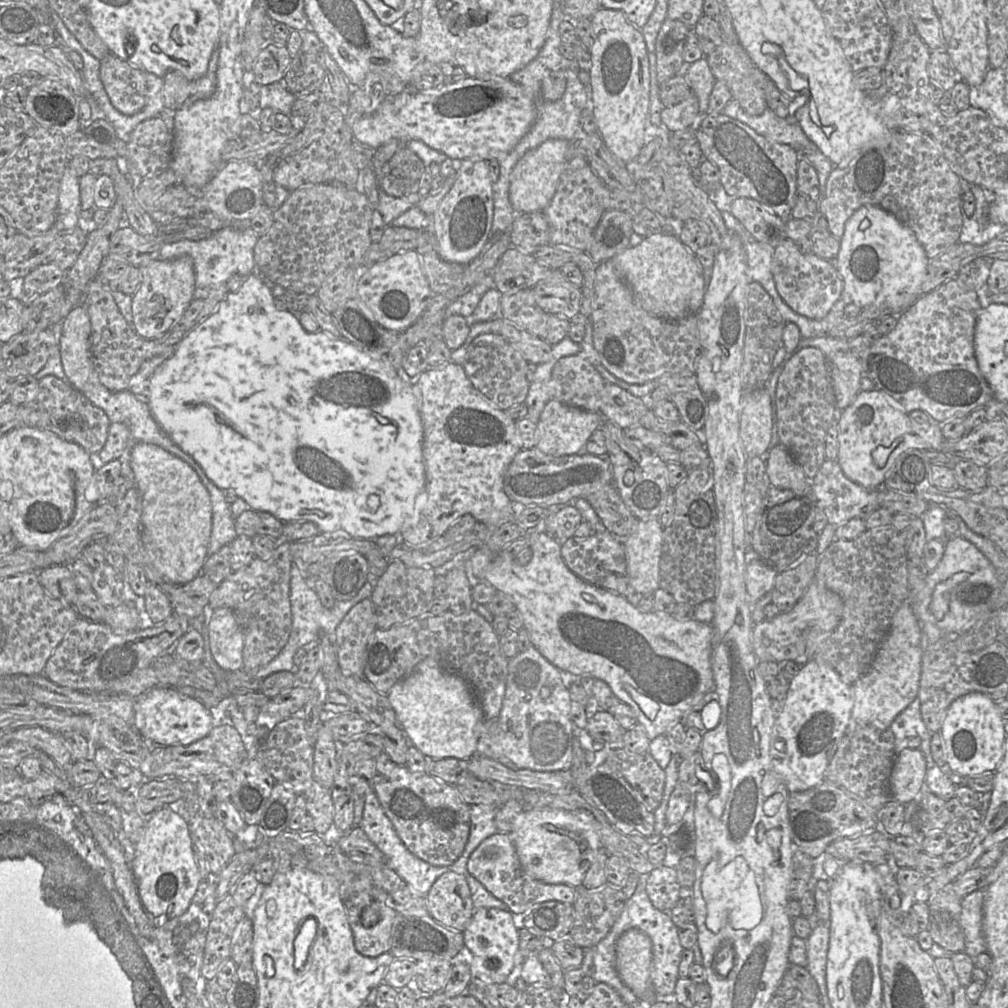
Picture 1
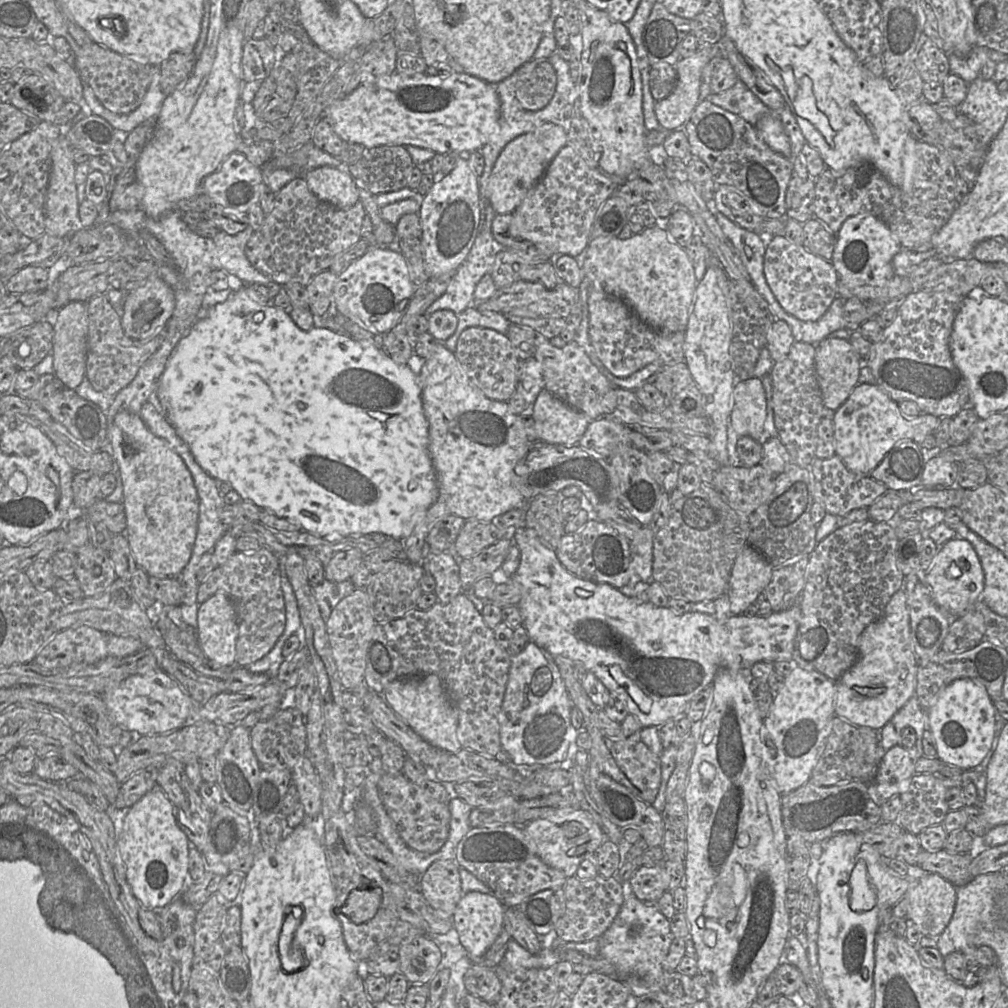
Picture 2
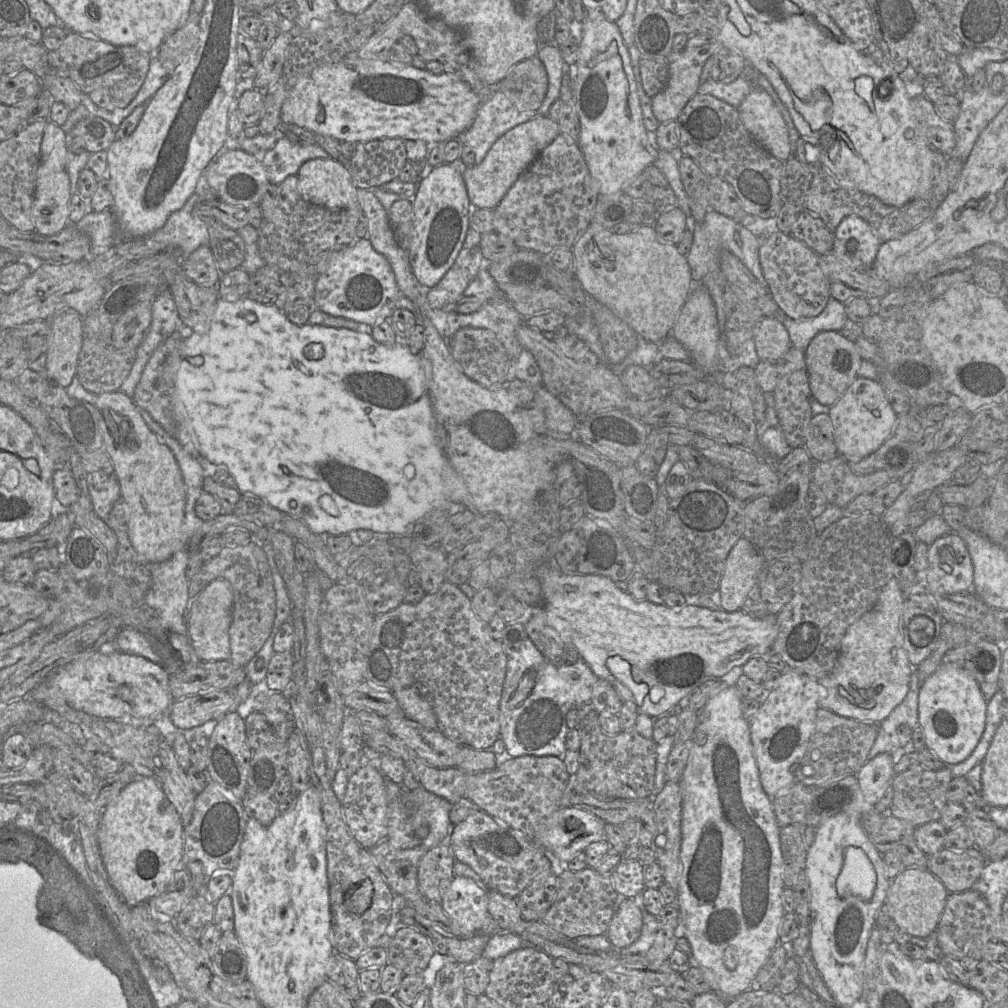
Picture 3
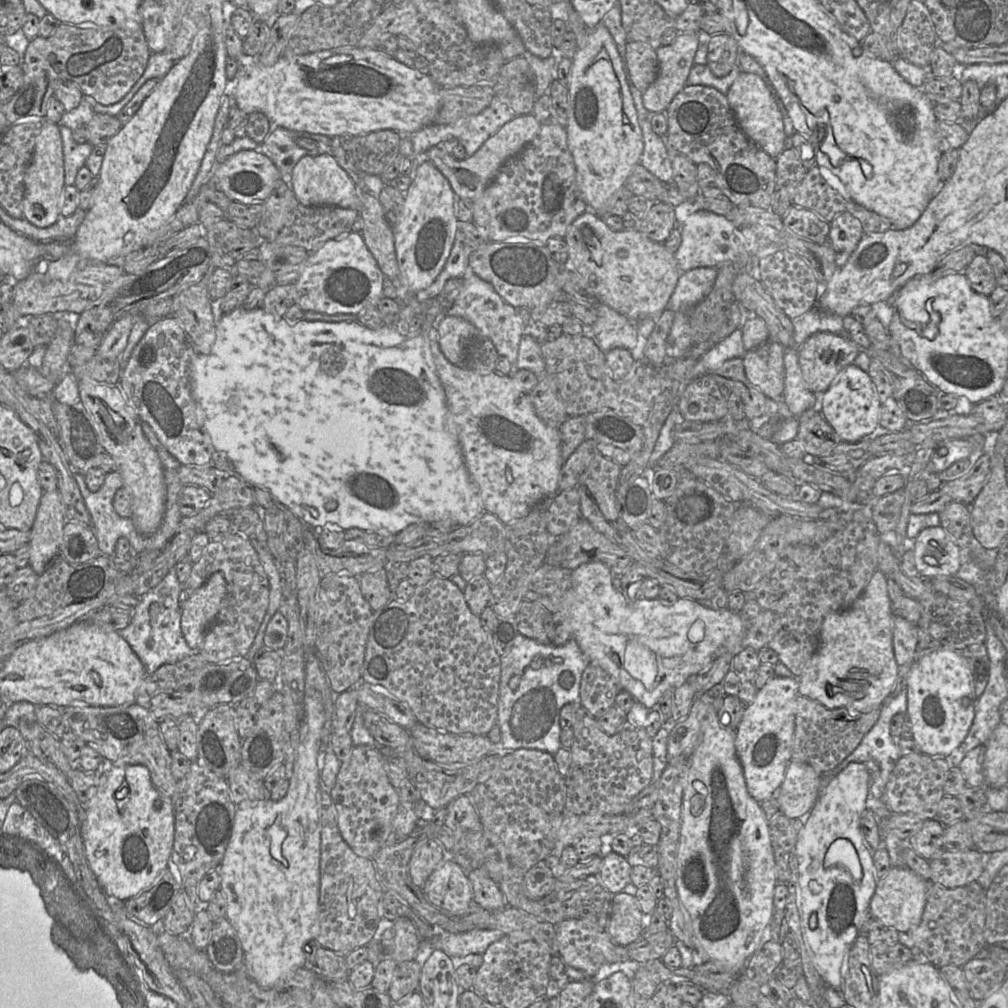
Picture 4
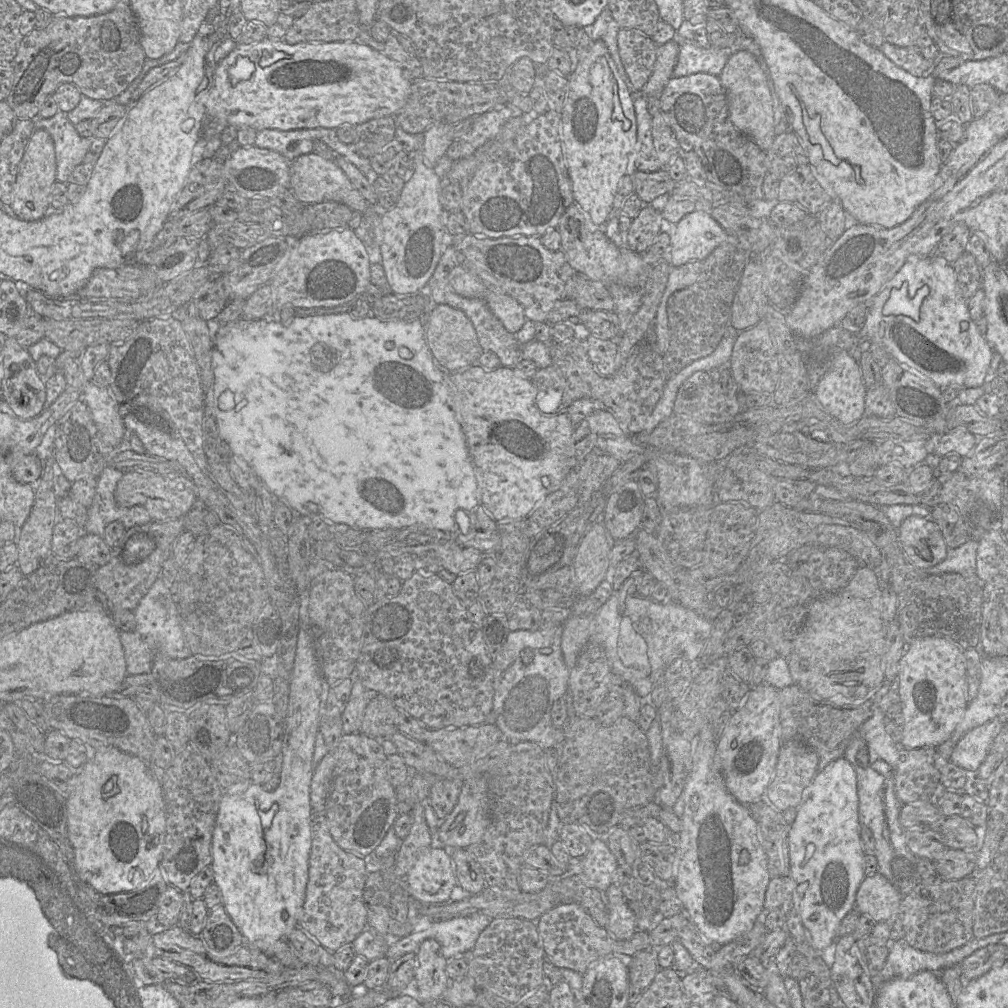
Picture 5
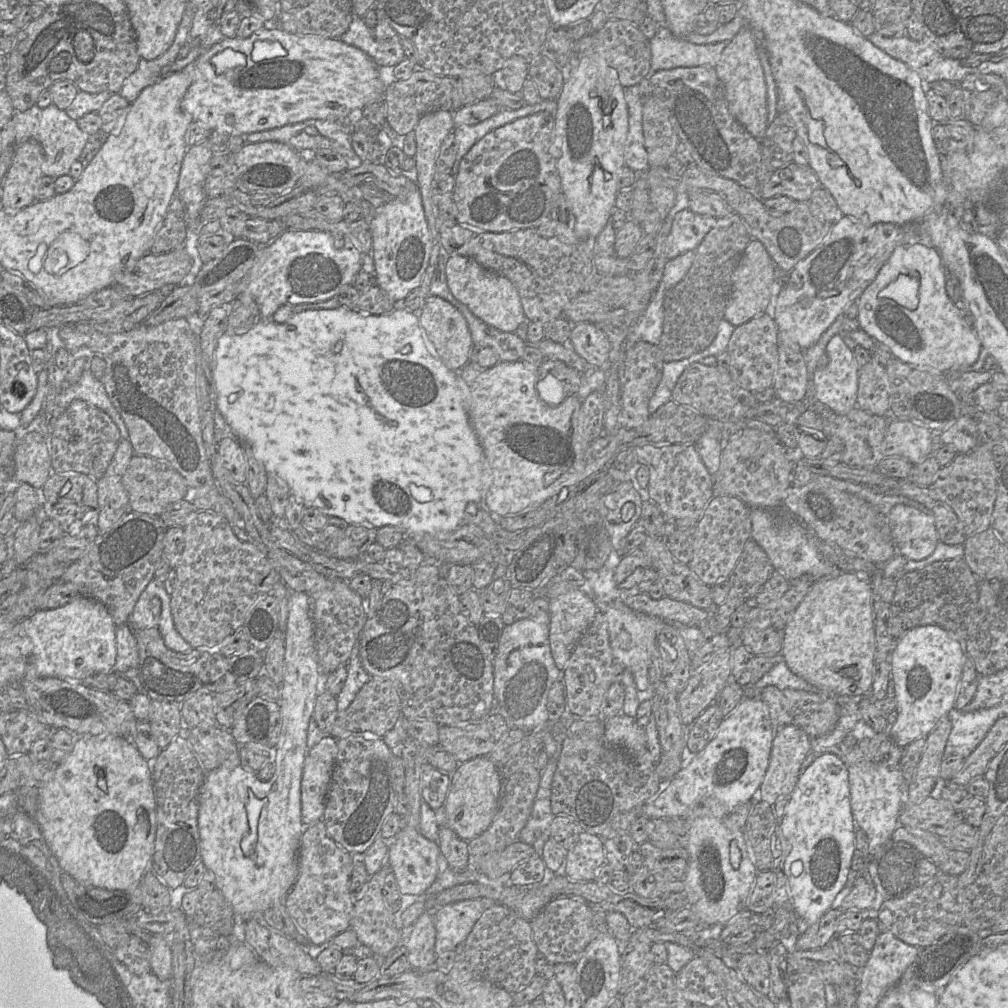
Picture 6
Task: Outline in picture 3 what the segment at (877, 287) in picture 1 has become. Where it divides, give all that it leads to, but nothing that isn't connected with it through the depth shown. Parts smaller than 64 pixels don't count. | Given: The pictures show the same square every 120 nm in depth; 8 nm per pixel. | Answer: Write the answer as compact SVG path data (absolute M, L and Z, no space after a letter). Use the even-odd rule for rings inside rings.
M857 215L842 219L834 231L832 253L856 271L870 270L882 240L874 229Z

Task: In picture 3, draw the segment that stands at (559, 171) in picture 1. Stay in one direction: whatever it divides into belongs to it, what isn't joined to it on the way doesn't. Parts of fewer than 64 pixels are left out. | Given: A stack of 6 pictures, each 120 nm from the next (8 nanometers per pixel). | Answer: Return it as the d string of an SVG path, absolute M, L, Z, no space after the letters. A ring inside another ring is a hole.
M545 115L521 123L499 137L480 164L465 167L463 171L472 207L494 209L519 176L559 134L558 123Z

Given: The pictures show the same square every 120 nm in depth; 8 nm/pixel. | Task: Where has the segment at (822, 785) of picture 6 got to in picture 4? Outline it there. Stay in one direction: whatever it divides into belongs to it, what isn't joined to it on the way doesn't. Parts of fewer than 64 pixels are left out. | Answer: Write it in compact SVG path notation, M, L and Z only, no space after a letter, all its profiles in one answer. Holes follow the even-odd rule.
M851 762L836 776L831 778L809 812L809 817L801 830L795 846L798 864L799 887L798 906L803 934L813 954L813 963L824 982L839 990L841 967L848 951L860 934L860 926L869 915L869 903L874 894L876 877L872 853L863 840L859 820L866 808L869 794L869 772L864 763Z

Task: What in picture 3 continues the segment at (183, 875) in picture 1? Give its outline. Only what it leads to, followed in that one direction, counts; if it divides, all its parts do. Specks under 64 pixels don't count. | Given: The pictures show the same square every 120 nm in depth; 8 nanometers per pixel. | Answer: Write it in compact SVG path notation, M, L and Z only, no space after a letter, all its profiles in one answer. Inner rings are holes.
M143 776L130 782L120 794L102 810L96 839L103 864L115 890L129 906L145 904L162 892L174 873L185 869L182 863L184 826L171 802L151 777Z

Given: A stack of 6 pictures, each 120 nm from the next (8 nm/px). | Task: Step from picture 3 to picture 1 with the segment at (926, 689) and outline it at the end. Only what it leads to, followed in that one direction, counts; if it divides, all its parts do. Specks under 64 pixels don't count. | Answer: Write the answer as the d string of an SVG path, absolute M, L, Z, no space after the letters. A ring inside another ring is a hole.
M970 692L949 706L940 735L946 744L946 763L960 776L995 772L1004 755L1006 733L995 702L980 692Z

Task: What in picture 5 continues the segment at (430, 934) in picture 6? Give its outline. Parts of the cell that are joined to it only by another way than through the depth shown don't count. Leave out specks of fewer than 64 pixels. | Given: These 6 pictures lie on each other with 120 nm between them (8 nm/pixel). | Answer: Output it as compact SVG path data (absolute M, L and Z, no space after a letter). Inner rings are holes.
M425 939L415 953L417 967L414 983L418 988L419 1002L425 1005L443 1001L451 979L446 972L447 959L442 955L439 943Z

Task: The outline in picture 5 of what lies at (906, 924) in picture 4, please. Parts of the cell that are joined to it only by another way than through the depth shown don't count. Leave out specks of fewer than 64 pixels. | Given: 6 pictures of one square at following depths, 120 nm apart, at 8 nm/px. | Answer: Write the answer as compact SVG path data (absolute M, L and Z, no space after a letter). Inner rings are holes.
M881 874L865 876L855 898L854 910L870 916L875 922L890 923L902 900L902 895Z

